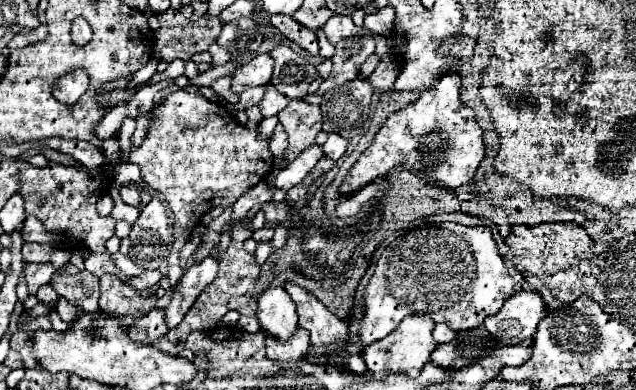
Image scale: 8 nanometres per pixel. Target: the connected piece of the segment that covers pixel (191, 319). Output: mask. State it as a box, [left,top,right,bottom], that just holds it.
[154,216,260,354]

